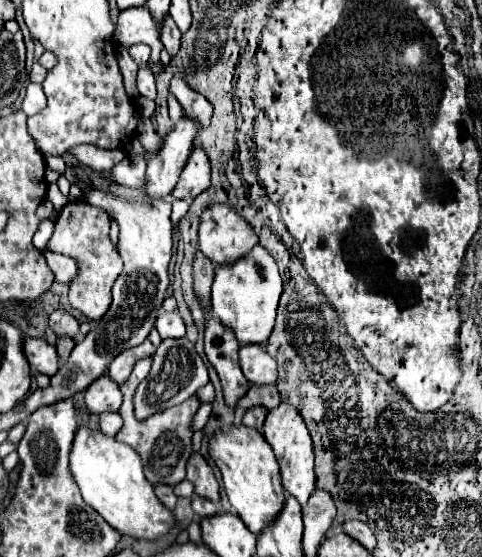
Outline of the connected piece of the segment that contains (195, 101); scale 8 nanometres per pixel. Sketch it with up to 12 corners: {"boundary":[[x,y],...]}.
{"boundary":[[171,78],[171,92],[187,116],[209,126],[213,106],[183,78]]}

